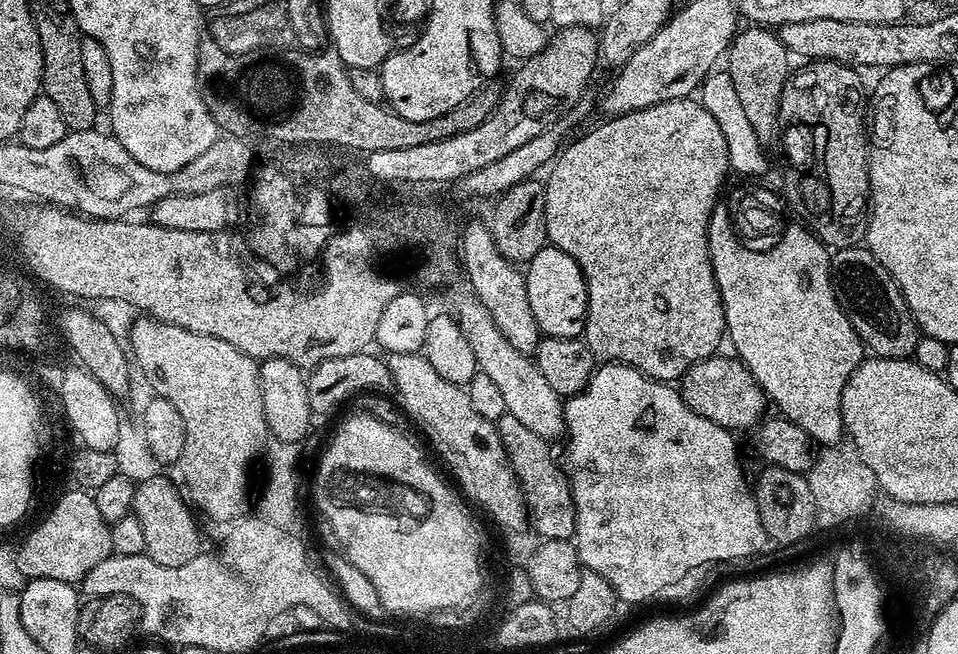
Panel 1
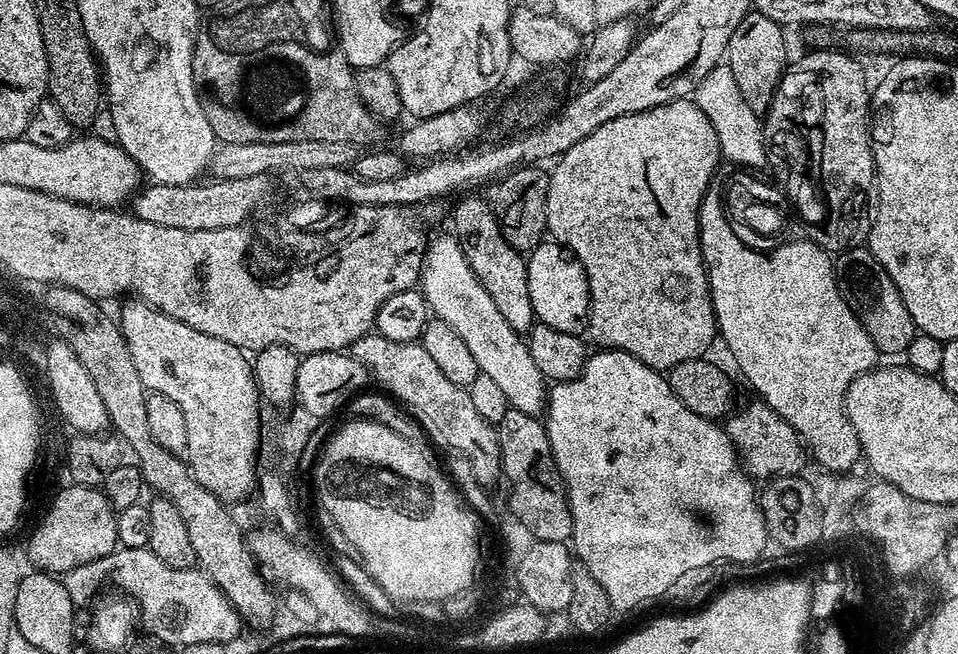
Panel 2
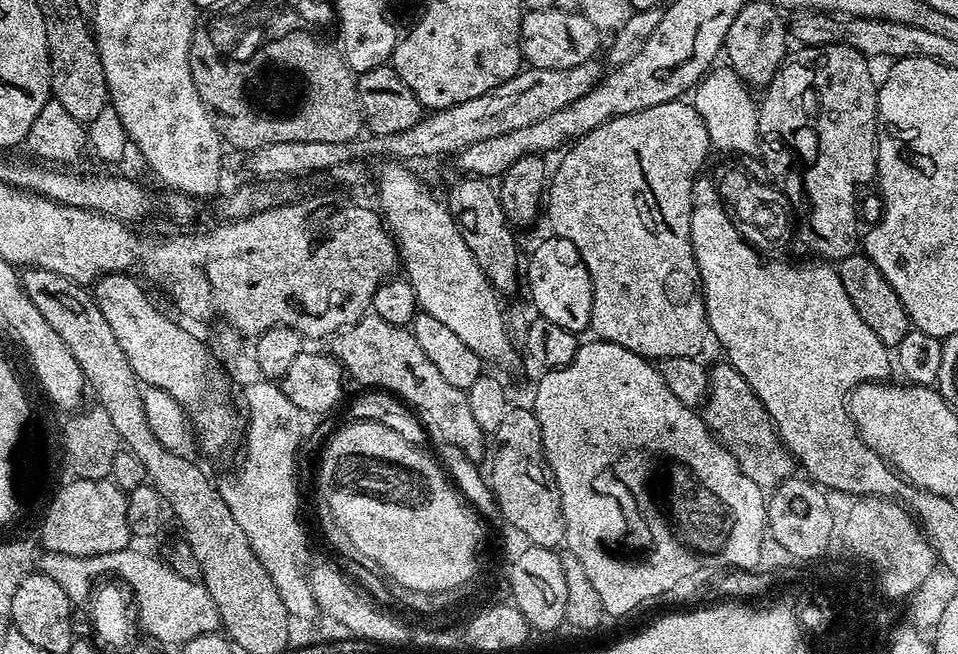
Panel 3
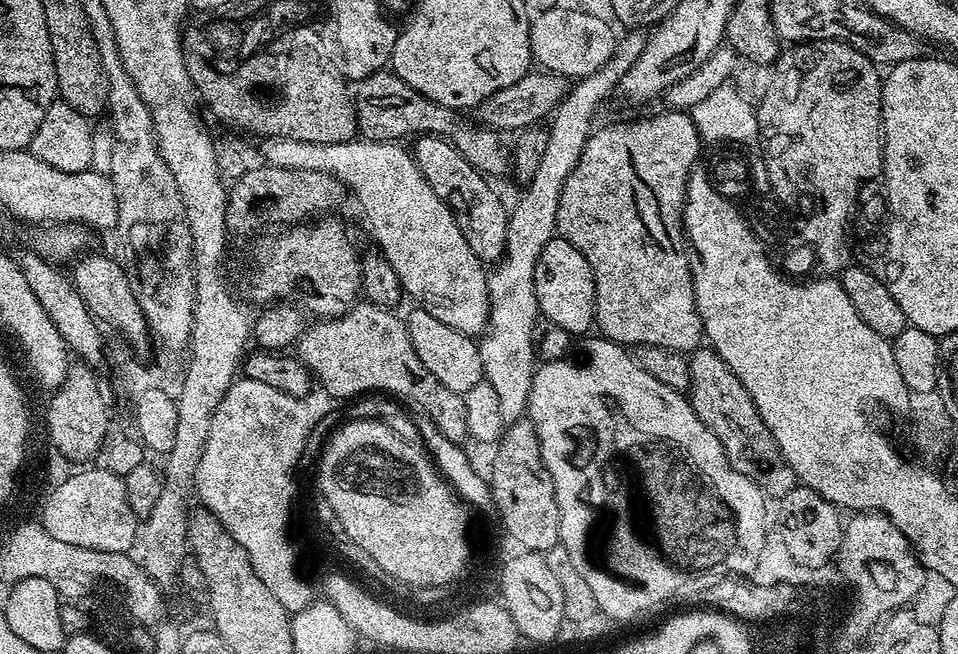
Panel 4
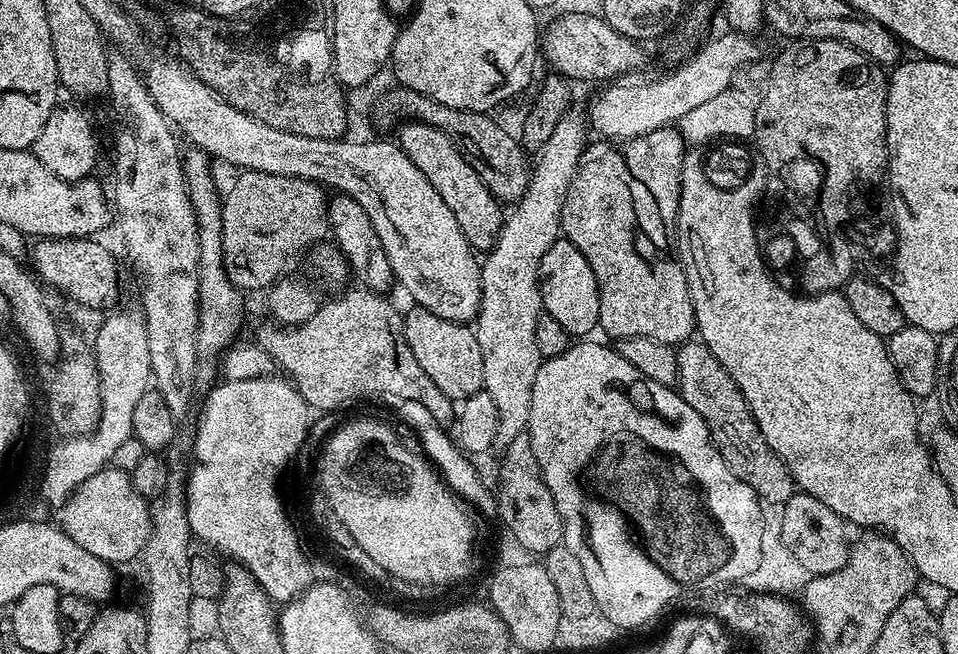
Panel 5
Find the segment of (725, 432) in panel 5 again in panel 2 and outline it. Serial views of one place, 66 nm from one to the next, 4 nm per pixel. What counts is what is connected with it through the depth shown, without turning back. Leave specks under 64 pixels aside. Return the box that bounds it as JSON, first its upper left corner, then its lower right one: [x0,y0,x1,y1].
[726,398,806,482]

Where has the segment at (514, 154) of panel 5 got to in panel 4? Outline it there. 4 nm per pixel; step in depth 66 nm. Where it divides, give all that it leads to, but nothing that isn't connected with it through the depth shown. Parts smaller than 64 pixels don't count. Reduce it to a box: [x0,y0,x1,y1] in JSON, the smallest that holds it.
[354,69,510,178]

